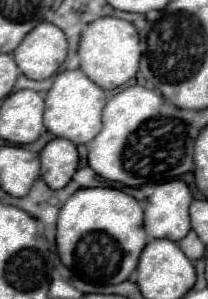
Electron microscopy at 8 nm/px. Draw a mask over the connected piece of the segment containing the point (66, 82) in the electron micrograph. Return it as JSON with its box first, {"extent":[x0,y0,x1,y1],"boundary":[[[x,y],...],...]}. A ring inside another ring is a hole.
{"extent":[43,69,107,143],"boundary":[[[81,69],[75,71],[61,71],[57,73],[53,87],[47,91],[45,97],[45,113],[43,123],[49,133],[55,137],[63,137],[79,143],[89,143],[101,131],[101,111],[107,103],[107,91],[97,87]]]}

